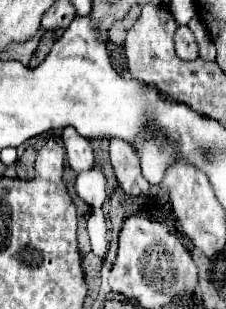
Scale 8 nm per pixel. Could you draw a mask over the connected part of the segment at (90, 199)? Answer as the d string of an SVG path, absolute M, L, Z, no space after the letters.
M98 167L82 171L76 177L76 193L90 207L102 207L106 201L106 177L102 175L102 171Z

